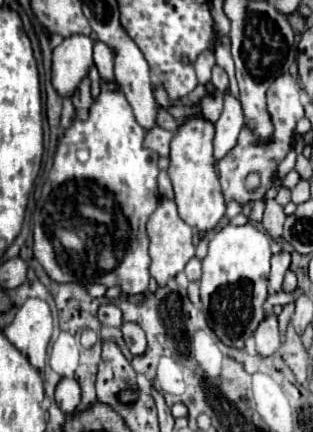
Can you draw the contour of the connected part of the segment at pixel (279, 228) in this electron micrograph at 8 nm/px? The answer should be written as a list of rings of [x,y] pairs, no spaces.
[[[274,199],[266,201],[266,211],[264,211],[263,214],[262,224],[264,231],[266,231],[274,241],[280,241],[280,239],[282,239],[285,220],[286,215],[284,215],[282,207],[280,207]]]

